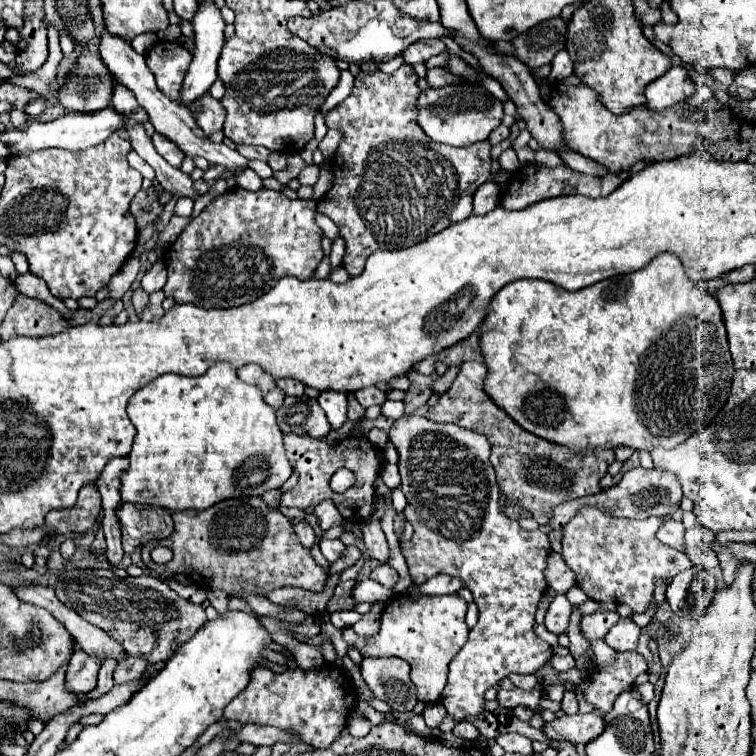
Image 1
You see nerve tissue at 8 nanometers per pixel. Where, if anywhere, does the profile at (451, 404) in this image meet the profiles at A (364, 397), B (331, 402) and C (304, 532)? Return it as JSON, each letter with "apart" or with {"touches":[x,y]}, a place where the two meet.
{"A":"apart","B":"apart","C":"apart"}

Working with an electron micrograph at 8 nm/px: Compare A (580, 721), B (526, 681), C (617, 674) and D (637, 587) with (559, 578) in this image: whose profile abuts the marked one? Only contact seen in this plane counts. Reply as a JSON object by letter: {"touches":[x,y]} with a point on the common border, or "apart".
{"A":"apart","B":"apart","C":"apart","D":{"touches":[569,567]}}

